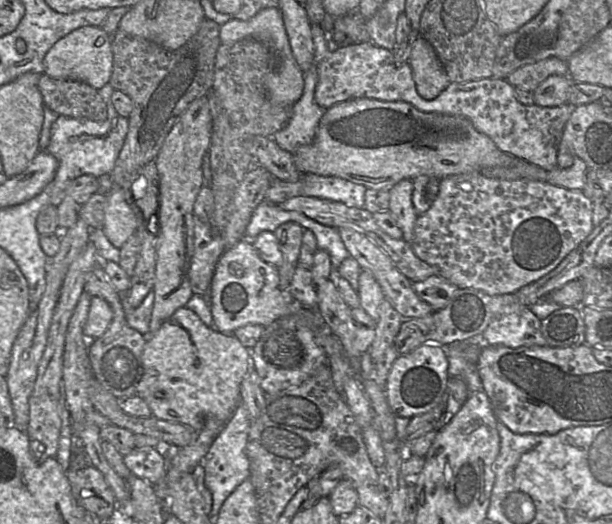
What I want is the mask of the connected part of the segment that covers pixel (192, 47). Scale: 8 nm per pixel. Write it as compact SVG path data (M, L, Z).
M204 16L198 31L177 49L167 49L121 29L113 34L113 71L110 84L127 94L133 104L123 147L110 172L114 187L122 188L145 164L155 160L180 115L195 99L212 91L214 65L220 46L220 25Z

